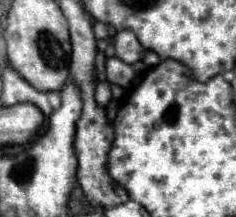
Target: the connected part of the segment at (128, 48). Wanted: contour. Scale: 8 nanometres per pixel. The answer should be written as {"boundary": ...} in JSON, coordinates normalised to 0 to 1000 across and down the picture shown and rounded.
{"boundary":[[[521,138],[496,147],[487,166],[487,258],[538,295],[572,295],[589,276],[606,276],[614,221],[589,203],[581,166],[555,138]]]}

